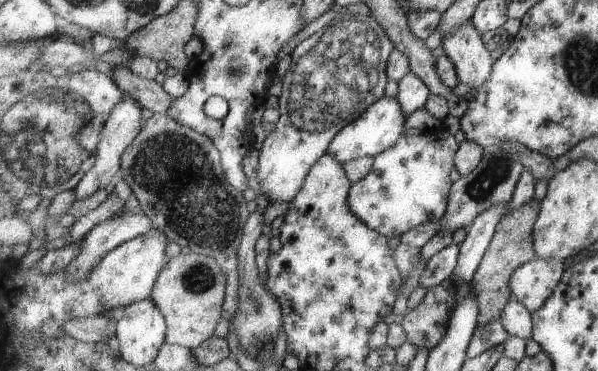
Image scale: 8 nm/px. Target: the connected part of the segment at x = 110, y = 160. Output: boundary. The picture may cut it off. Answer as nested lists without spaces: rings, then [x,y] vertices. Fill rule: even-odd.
[[[126,96],[126,98],[115,107],[111,117],[109,117],[103,128],[101,139],[98,143],[97,163],[74,189],[77,200],[87,199],[87,197],[91,197],[93,193],[97,193],[99,189],[105,189],[113,179],[116,179],[116,177],[121,174],[124,153],[128,150],[128,147],[132,145],[133,141],[137,139],[144,125],[143,108],[140,106],[140,103],[136,99],[133,99],[132,96]]]

